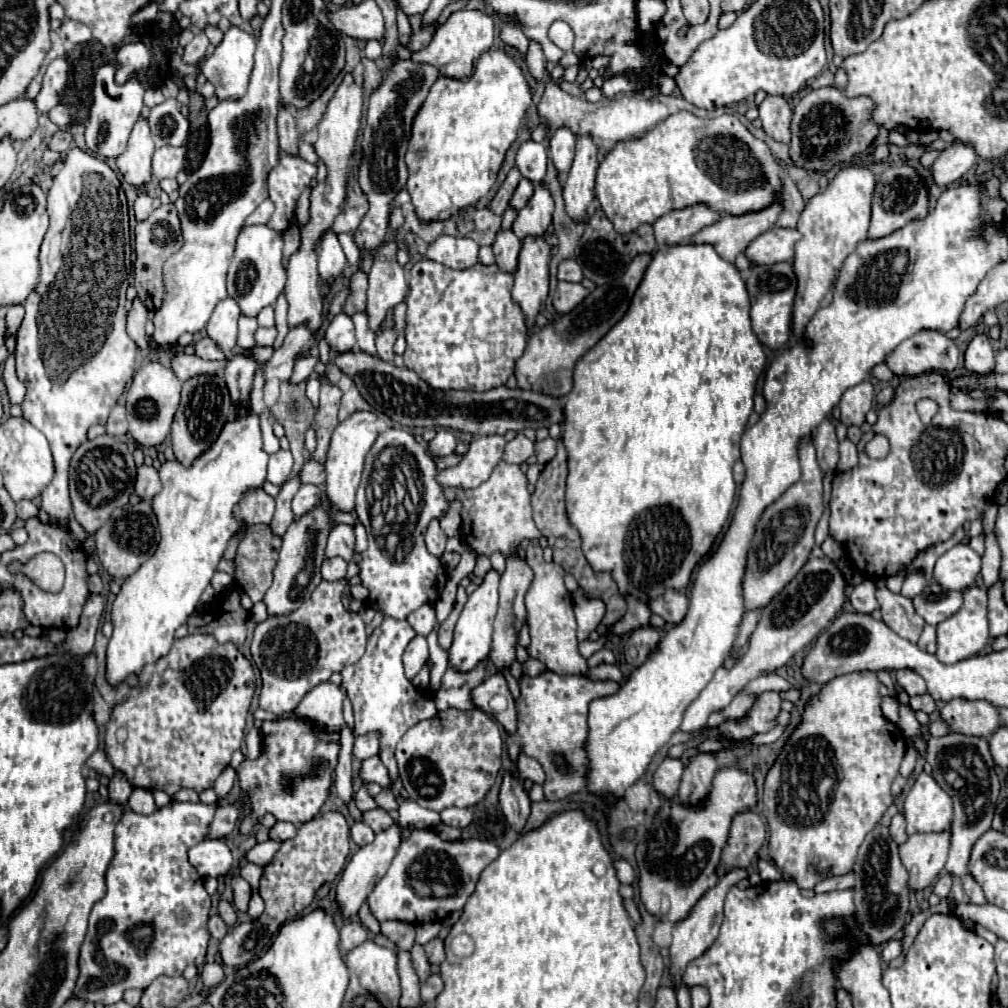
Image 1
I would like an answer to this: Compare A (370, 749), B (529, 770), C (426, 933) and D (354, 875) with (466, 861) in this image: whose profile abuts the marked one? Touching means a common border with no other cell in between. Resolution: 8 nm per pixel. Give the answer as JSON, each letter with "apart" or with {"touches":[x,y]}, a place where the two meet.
{"A":"apart","B":"apart","C":{"touches":[429,921]},"D":{"touches":[388,867]}}

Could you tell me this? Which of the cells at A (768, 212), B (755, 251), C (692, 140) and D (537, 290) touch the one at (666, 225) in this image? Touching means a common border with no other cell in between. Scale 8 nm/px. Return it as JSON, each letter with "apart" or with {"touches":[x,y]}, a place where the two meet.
{"A":{"touches":[705,226]},"B":"apart","C":{"touches":[687,206]},"D":"apart"}

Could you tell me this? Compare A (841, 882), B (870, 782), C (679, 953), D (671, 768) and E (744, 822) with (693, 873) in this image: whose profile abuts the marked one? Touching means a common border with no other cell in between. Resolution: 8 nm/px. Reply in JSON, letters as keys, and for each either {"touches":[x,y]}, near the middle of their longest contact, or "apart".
{"A":"apart","B":{"touches":[760,797]},"C":{"touches":[697,900]},"D":{"touches":[669,797]},"E":{"touches":[728,837]}}

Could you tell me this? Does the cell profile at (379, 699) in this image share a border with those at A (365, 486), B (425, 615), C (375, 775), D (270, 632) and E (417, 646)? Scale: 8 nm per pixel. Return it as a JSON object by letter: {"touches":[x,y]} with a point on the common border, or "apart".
{"A":{"touches":[395,618]},"B":{"touches":[411,626]},"C":{"touches":[385,767]},"D":{"touches":[358,659]},"E":{"touches":[402,657]}}

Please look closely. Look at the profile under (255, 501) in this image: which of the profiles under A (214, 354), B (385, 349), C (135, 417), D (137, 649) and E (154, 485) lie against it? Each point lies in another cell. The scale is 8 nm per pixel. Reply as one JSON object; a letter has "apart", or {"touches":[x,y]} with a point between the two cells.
{"A":"apart","B":"apart","C":"apart","D":{"touches":[240,501]},"E":"apart"}

